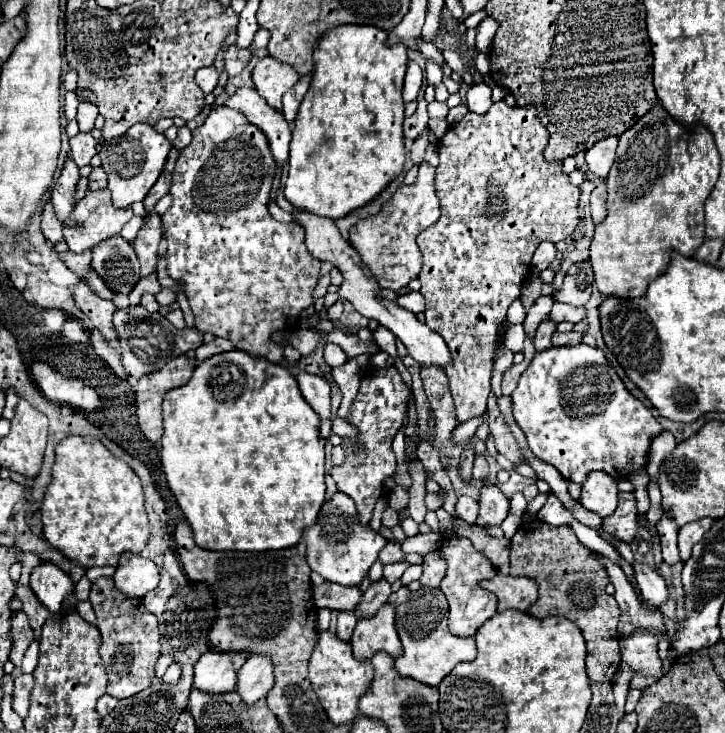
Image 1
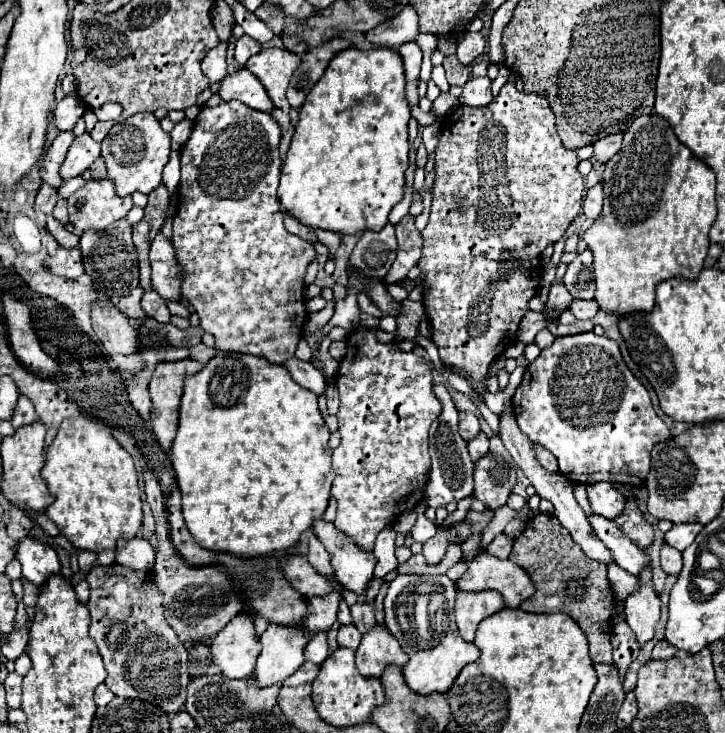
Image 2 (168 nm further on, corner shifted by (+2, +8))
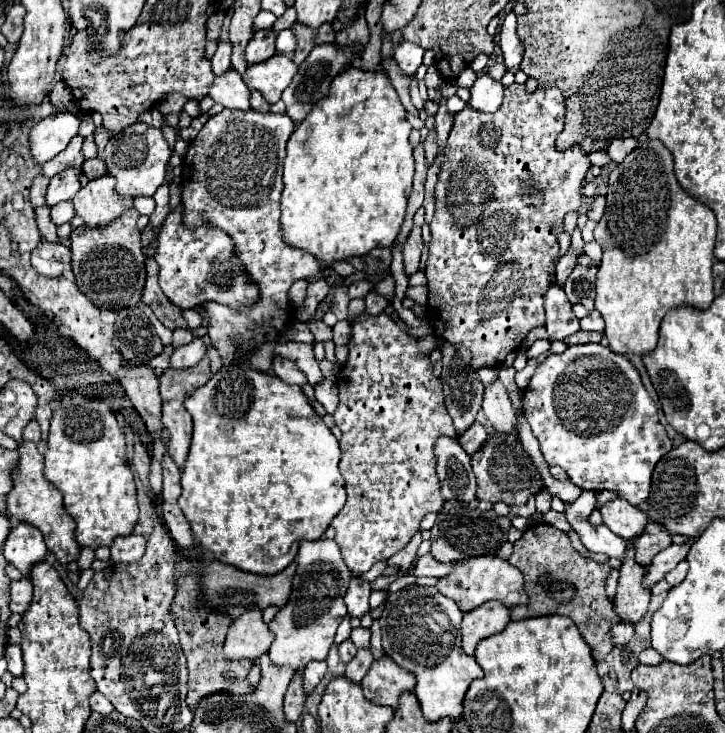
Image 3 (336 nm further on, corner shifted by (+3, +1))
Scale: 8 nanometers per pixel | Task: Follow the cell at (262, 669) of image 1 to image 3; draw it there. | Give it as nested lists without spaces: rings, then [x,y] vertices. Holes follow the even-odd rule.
[[[328,538],[300,542],[296,564],[298,568],[294,574],[290,598],[270,622],[270,630],[276,636],[270,646],[270,660],[276,666],[290,666],[294,670],[304,668],[312,660],[326,660],[338,624],[348,614],[344,594],[352,580],[352,572],[344,564],[338,544]]]

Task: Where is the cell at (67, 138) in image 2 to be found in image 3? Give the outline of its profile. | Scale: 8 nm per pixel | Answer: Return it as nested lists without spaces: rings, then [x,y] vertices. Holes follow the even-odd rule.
[[[74,136],[70,146],[66,150],[62,150],[60,154],[56,154],[52,160],[48,160],[44,166],[42,166],[42,174],[46,174],[48,178],[56,176],[58,172],[66,170],[66,168],[76,168],[76,166],[82,166],[82,162],[86,160],[82,156],[82,142],[84,138],[82,136]]]

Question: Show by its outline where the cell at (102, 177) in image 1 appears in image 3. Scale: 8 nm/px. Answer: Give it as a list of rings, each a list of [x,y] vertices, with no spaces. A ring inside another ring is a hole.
[[[92,158],[92,160],[86,160],[86,162],[82,164],[82,172],[84,172],[84,176],[86,176],[88,180],[92,180],[92,178],[96,178],[96,176],[106,174],[104,160],[102,160],[102,158]]]

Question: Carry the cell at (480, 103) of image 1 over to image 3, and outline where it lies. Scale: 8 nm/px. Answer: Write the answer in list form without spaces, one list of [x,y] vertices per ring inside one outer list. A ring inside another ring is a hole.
[[[488,74],[478,76],[474,86],[470,88],[472,96],[468,106],[474,106],[480,112],[494,112],[500,108],[504,98],[504,86],[498,80],[492,80]]]

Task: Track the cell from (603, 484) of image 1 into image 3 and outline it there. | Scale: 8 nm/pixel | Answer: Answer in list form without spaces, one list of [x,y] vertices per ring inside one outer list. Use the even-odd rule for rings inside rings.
[[[616,498],[600,508],[604,516],[604,524],[624,540],[632,540],[642,534],[648,524],[648,516],[640,510],[630,506],[626,500]]]

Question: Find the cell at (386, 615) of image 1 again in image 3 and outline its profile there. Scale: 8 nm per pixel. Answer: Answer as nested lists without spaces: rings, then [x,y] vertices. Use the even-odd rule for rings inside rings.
[[[382,656],[380,660],[372,662],[372,668],[368,670],[360,686],[366,700],[396,710],[400,696],[404,692],[414,692],[416,678],[400,666],[394,666],[390,658]]]

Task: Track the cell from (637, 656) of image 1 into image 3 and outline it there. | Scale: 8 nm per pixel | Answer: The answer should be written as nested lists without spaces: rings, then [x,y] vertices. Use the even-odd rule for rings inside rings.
[[[634,544],[626,550],[622,566],[620,566],[620,580],[614,596],[614,612],[624,622],[640,622],[648,610],[650,592],[642,586],[642,578],[646,568],[634,560]]]

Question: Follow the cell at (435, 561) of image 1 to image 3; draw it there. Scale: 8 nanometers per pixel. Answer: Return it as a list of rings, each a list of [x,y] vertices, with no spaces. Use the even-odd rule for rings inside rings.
[[[444,506],[442,516],[436,522],[434,540],[432,540],[432,554],[438,562],[456,562],[456,560],[466,560],[474,556],[484,556],[484,554],[496,554],[498,548],[508,542],[508,530],[510,530],[510,518],[508,516],[498,516],[494,510],[482,512],[474,508],[452,508]]]

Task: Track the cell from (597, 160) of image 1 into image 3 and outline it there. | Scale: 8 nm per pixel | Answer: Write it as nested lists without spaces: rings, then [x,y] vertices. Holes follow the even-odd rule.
[[[636,138],[614,140],[614,142],[608,146],[608,154],[610,154],[610,158],[618,164],[618,162],[622,162],[636,146],[638,146],[638,140],[636,140]]]

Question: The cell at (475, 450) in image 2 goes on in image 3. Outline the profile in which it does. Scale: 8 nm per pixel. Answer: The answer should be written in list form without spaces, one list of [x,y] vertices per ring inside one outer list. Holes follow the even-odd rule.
[[[474,422],[474,424],[460,436],[460,446],[466,450],[468,456],[472,456],[472,454],[486,442],[486,438],[488,438],[486,428],[484,428],[482,424]]]

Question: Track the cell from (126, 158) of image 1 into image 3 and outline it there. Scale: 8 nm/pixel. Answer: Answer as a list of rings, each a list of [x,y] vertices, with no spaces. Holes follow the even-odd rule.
[[[134,122],[126,126],[122,132],[110,138],[102,158],[106,162],[108,174],[112,174],[116,182],[116,192],[120,196],[154,196],[166,176],[166,164],[172,156],[172,150],[160,128],[148,126],[144,122]]]

